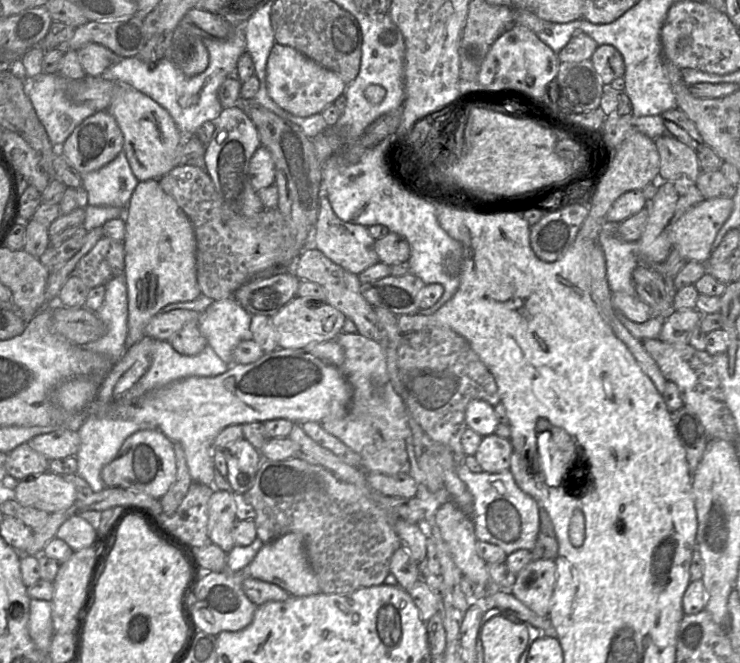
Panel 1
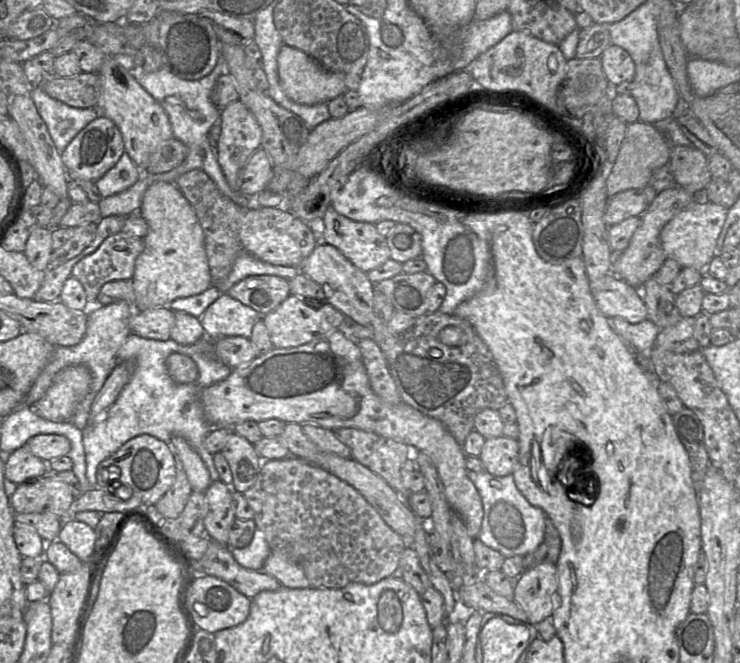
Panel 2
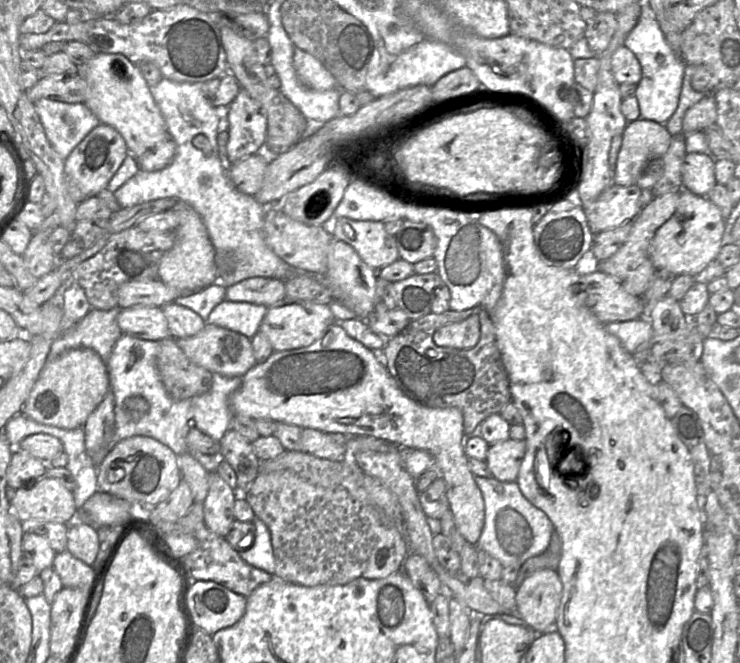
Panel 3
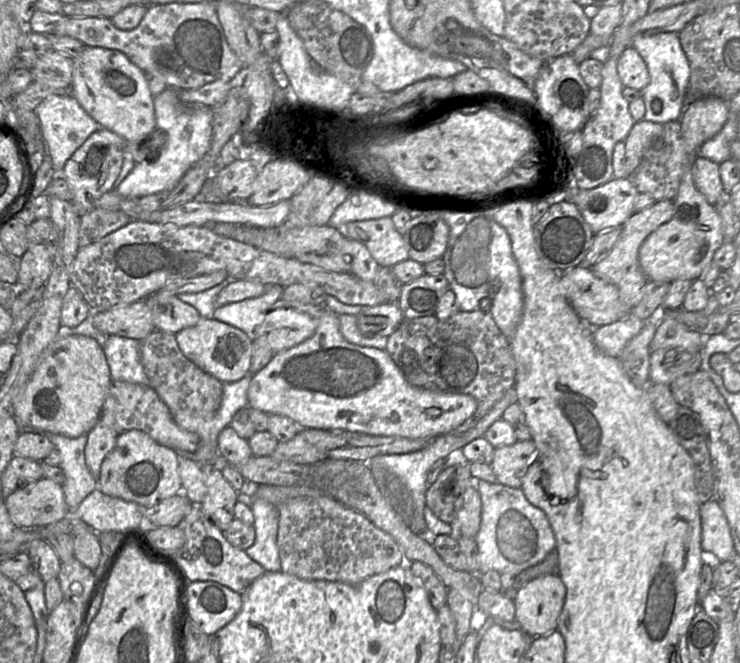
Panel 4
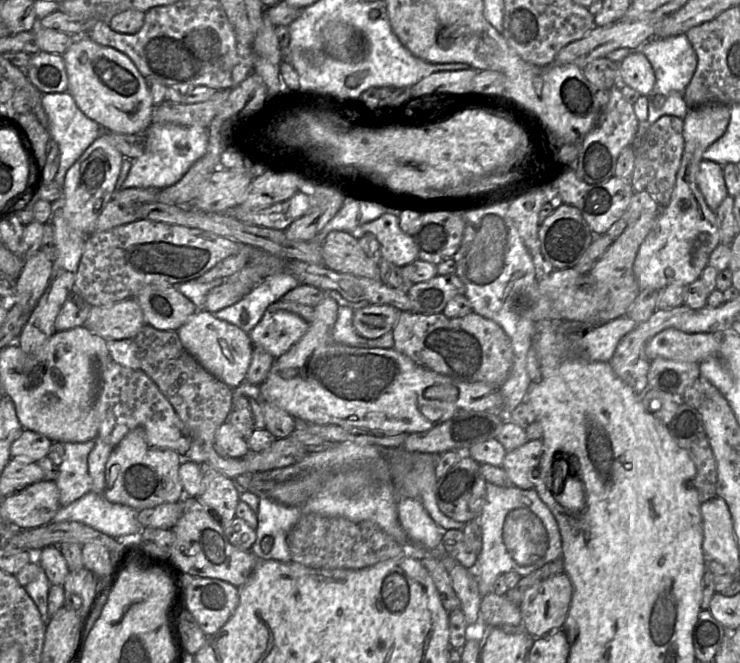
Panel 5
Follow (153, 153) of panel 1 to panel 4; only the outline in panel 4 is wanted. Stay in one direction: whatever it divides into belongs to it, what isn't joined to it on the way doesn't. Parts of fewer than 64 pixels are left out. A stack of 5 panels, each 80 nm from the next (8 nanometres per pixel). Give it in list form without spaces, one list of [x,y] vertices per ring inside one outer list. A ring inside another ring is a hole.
[[[86,46],[81,55],[73,59],[71,95],[96,122],[119,135],[125,142],[145,138],[156,130],[153,95],[145,80],[144,71],[120,51]]]

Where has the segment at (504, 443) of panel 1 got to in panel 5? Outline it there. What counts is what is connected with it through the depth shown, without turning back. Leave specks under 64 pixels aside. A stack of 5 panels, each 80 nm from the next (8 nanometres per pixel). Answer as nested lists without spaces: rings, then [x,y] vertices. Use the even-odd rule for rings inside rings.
[[[529,440],[521,447],[507,452],[502,468],[507,473],[514,487],[522,490],[533,489],[533,471],[537,469],[543,453],[543,442]]]

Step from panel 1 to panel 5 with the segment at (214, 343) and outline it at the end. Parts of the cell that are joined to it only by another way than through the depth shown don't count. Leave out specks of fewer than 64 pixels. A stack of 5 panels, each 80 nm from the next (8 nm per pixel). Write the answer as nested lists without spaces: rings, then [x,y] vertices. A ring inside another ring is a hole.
[[[285,271],[277,272],[263,279],[235,304],[213,314],[249,334],[261,320],[267,307],[299,284],[294,276]]]

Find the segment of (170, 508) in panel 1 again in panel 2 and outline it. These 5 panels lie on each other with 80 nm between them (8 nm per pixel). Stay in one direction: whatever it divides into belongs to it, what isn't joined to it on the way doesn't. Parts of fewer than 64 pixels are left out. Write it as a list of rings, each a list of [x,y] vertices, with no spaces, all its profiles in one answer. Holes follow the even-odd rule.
[[[176,454],[174,456],[176,480],[173,486],[155,504],[158,512],[169,519],[175,519],[182,513],[193,491],[181,459]]]

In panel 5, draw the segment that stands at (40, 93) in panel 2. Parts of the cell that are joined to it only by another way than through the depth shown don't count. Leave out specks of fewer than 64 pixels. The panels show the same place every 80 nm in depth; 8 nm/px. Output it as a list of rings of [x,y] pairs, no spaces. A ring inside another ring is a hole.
[[[69,92],[49,93],[42,95],[42,107],[47,115],[47,130],[51,139],[58,145],[60,164],[54,181],[61,187],[64,185],[68,169],[82,155],[82,153],[99,137],[103,131],[101,126],[88,118],[77,106]]]

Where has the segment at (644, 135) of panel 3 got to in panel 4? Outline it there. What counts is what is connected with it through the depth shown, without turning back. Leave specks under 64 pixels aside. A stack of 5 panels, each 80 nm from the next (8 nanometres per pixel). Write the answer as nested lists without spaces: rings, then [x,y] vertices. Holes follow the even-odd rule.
[[[646,120],[636,122],[624,140],[626,177],[631,178],[641,159],[661,136],[663,125]]]

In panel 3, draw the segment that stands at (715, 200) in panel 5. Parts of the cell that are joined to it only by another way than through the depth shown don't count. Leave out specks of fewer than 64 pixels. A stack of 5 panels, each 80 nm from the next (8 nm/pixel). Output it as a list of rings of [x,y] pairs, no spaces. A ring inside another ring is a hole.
[[[687,153],[681,168],[682,190],[706,197],[717,184],[715,161],[708,154]]]

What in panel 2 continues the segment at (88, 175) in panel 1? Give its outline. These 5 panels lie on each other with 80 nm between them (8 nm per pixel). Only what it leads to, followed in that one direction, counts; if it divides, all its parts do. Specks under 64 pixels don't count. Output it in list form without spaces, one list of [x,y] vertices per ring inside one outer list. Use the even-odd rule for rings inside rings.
[[[124,151],[117,163],[94,184],[102,198],[106,198],[128,189],[138,181],[142,174],[143,172]]]

